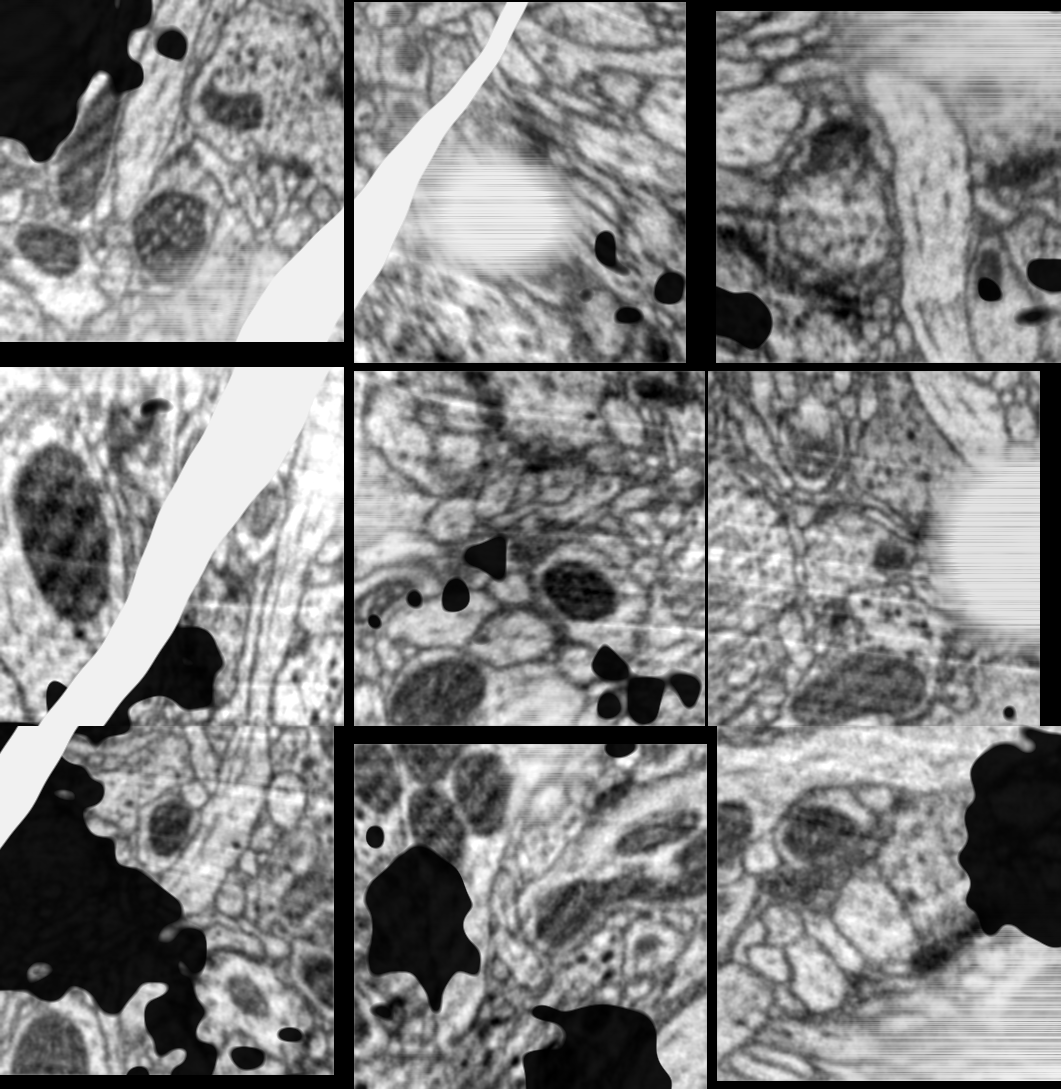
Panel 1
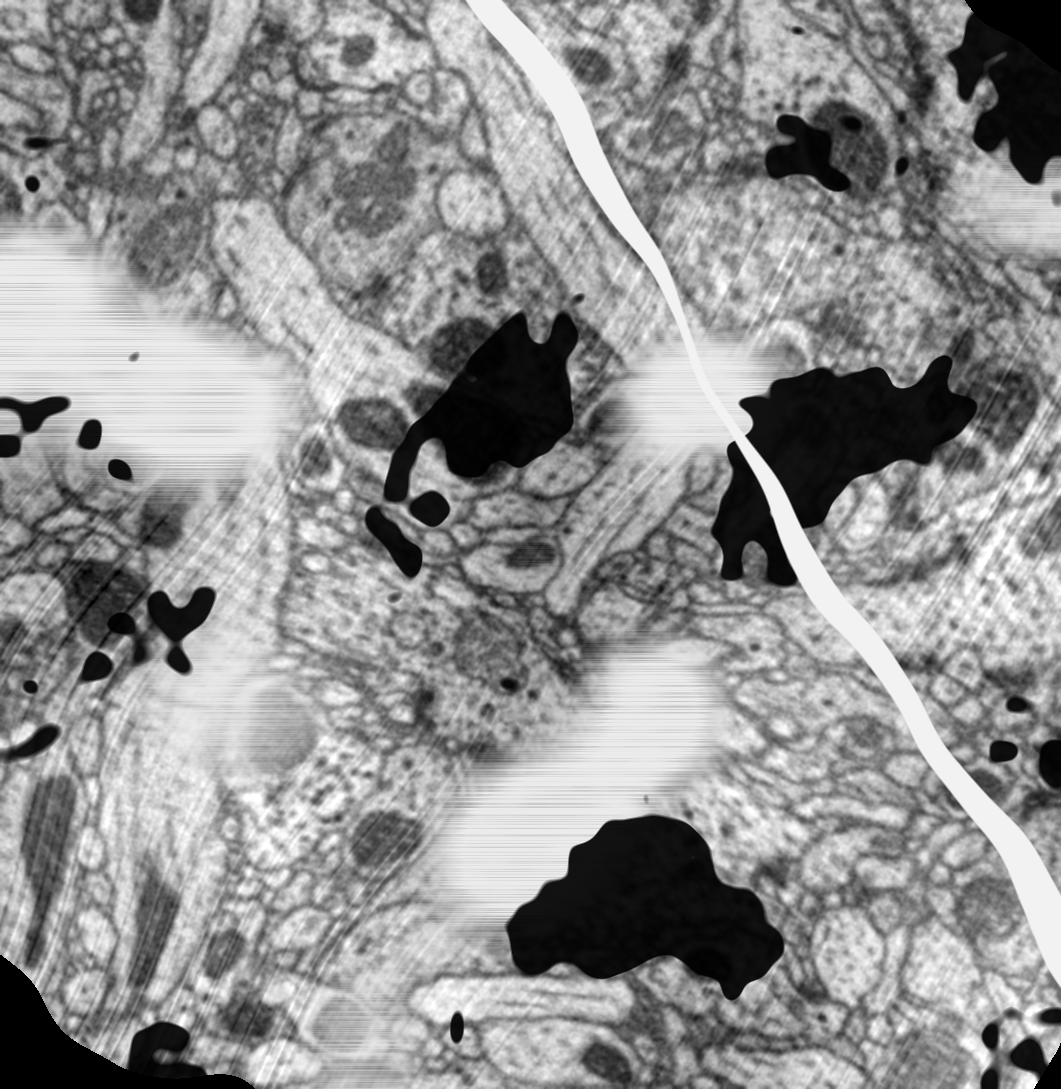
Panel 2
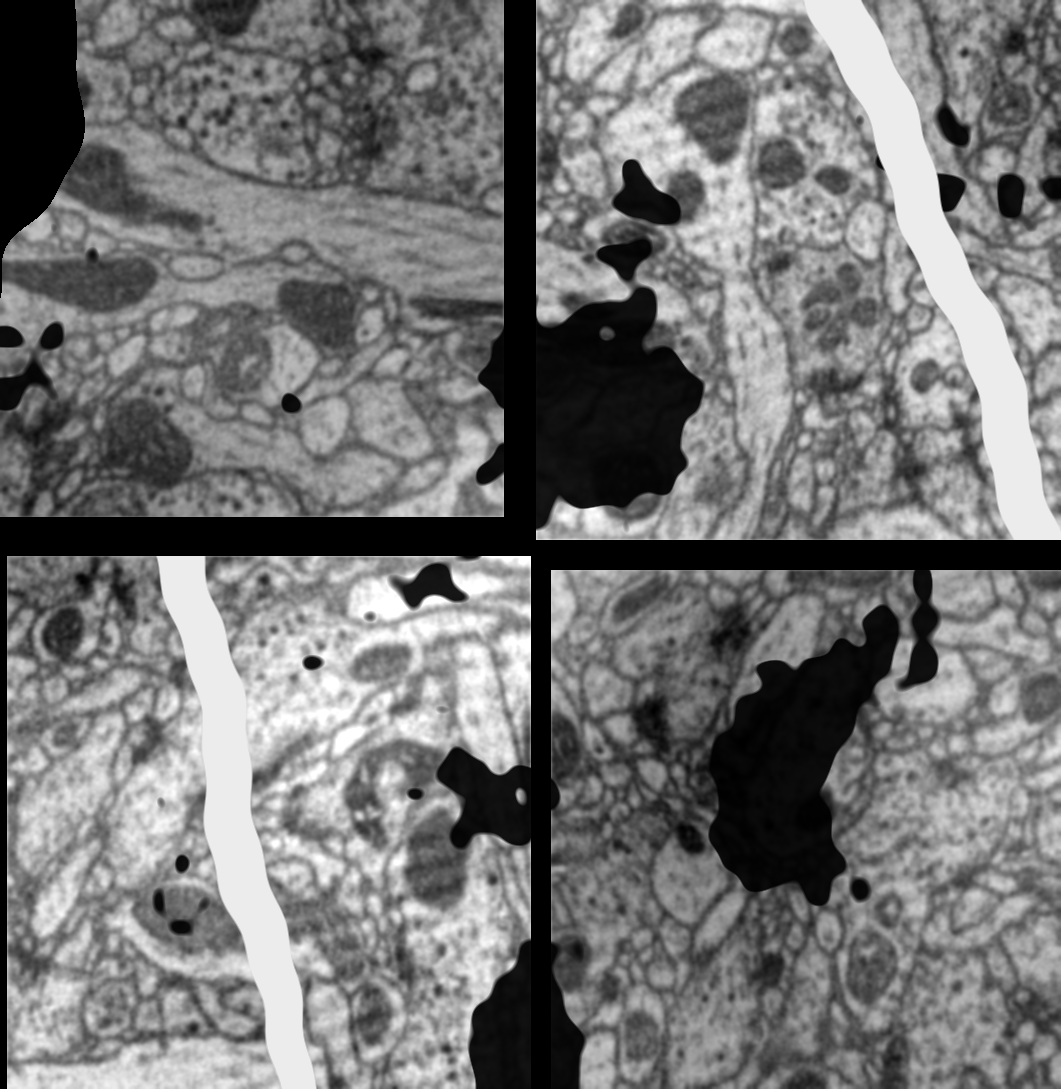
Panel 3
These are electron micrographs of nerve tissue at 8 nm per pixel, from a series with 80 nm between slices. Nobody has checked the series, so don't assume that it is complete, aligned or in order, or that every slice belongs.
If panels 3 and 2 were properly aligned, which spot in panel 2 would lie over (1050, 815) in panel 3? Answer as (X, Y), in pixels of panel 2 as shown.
(763, 756)

